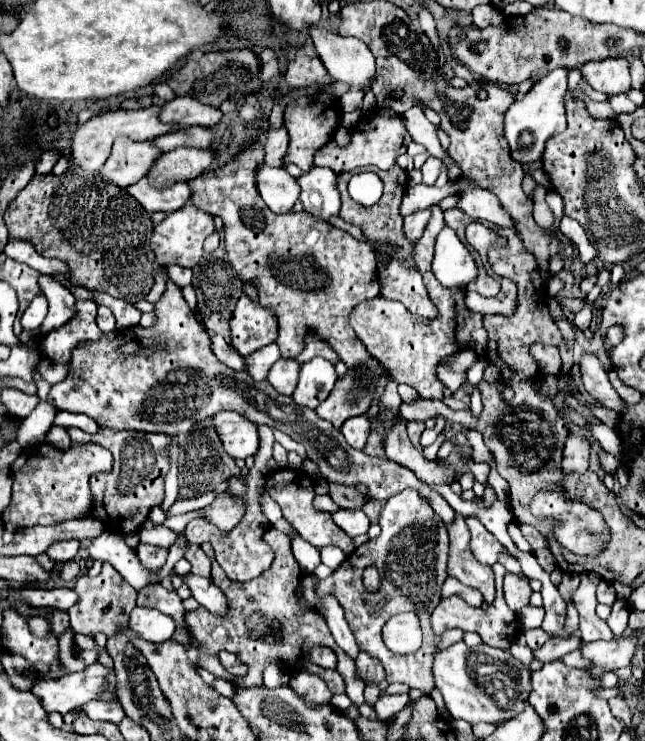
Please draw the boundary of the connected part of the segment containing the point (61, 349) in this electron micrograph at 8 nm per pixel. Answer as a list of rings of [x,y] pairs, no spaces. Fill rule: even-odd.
[[[77,300],[77,316],[59,330],[53,330],[47,338],[41,340],[45,356],[59,364],[69,362],[71,348],[77,348],[81,342],[95,342],[101,338],[101,330],[95,324],[95,304]]]

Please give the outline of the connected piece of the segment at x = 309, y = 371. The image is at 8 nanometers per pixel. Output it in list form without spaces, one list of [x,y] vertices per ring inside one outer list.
[[[313,358],[301,366],[301,378],[293,400],[307,408],[317,408],[333,390],[337,380],[335,366],[325,358]]]

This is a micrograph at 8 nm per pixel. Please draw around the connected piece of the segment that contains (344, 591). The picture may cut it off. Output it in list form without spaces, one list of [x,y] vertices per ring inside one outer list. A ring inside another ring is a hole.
[[[403,490],[401,494],[395,494],[393,498],[387,500],[381,512],[379,518],[381,534],[375,540],[361,544],[353,552],[353,556],[347,556],[345,564],[341,564],[329,578],[317,582],[317,596],[325,598],[331,594],[337,598],[337,602],[345,610],[345,620],[353,630],[361,650],[383,664],[387,672],[387,682],[403,682],[425,694],[429,694],[435,686],[431,664],[437,648],[435,648],[435,632],[431,628],[429,618],[437,608],[437,604],[441,602],[441,586],[447,578],[447,548],[449,548],[445,526],[437,524],[435,528],[429,528],[429,516],[435,516],[433,508],[415,490]],[[371,562],[381,572],[381,588],[379,592],[373,594],[369,594],[361,582],[363,570]],[[343,576],[345,582],[349,582],[349,586],[343,586]],[[401,612],[415,612],[421,622],[423,644],[413,654],[393,654],[381,640],[383,624],[391,616]]]

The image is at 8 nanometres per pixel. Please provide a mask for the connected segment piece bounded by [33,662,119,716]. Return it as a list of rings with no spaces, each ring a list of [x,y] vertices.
[[[95,662],[91,666],[87,666],[81,672],[73,672],[67,674],[59,680],[39,680],[33,686],[33,694],[41,700],[41,706],[45,708],[45,712],[59,712],[59,714],[67,714],[91,700],[117,700],[117,678],[115,678],[115,668],[107,668],[101,662]]]

